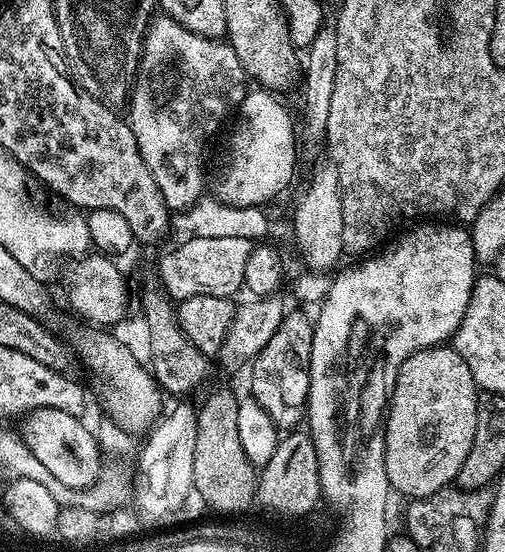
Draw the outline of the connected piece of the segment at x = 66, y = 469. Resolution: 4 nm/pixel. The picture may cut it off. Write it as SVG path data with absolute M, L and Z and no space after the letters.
M41 408L22 417L21 435L25 444L45 466L45 472L53 481L67 488L90 489L100 479L105 456L92 434L85 430L78 416L63 410Z

